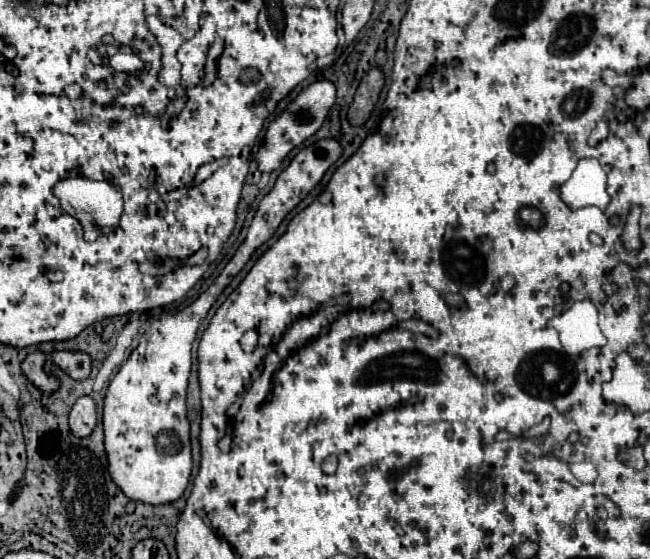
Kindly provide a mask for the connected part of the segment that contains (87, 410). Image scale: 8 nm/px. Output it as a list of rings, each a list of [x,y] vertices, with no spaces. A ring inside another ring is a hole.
[[[81,396],[71,412],[69,412],[69,426],[71,426],[71,432],[79,438],[83,436],[89,436],[93,432],[97,424],[97,410],[95,410],[95,402],[91,396]]]

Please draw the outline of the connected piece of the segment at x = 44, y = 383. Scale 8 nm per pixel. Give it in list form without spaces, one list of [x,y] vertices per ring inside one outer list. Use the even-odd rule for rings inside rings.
[[[31,352],[27,354],[27,358],[23,360],[21,368],[23,368],[23,374],[35,384],[39,386],[45,394],[51,394],[53,390],[57,390],[59,382],[55,376],[51,376],[47,370],[45,370],[45,364],[47,364],[47,356],[43,352]]]

